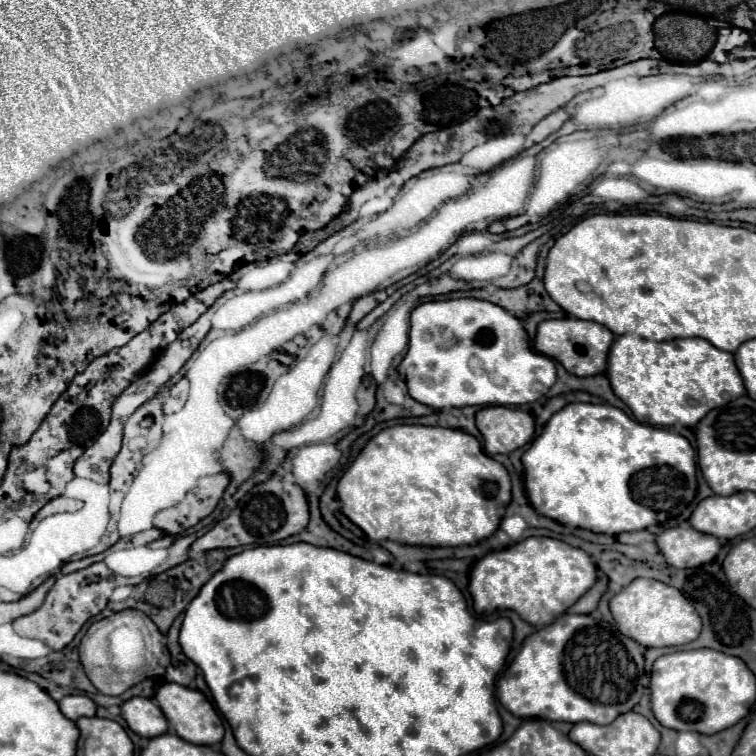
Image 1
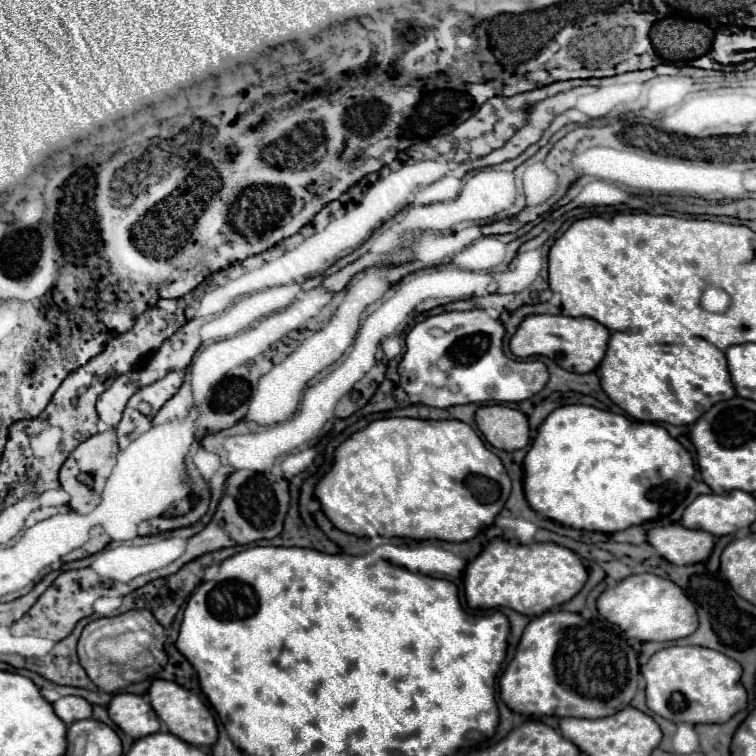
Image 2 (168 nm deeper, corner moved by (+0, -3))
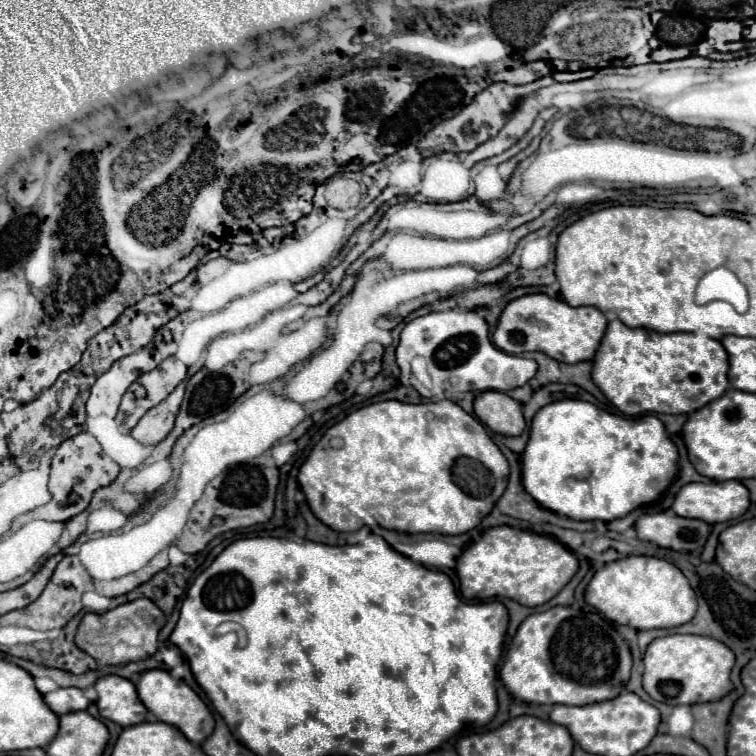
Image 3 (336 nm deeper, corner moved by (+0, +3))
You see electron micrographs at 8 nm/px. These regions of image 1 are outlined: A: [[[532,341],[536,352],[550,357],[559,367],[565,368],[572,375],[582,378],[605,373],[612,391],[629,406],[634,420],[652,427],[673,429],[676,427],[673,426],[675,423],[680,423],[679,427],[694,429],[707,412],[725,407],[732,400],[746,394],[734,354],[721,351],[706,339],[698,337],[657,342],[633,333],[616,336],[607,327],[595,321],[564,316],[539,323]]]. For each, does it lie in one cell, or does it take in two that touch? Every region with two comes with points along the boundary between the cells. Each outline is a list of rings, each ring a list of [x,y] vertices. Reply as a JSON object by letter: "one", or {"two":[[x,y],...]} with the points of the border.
{"A":{"two":[[616,336],[608,350],[605,372]]}}

